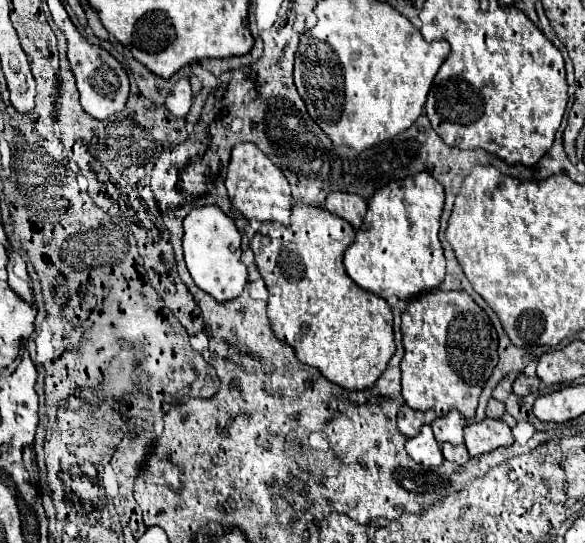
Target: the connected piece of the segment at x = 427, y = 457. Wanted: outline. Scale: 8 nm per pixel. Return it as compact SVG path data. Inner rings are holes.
M424 425L416 437L406 441L406 451L416 463L424 467L440 467L444 461L442 447L436 441L430 425Z

